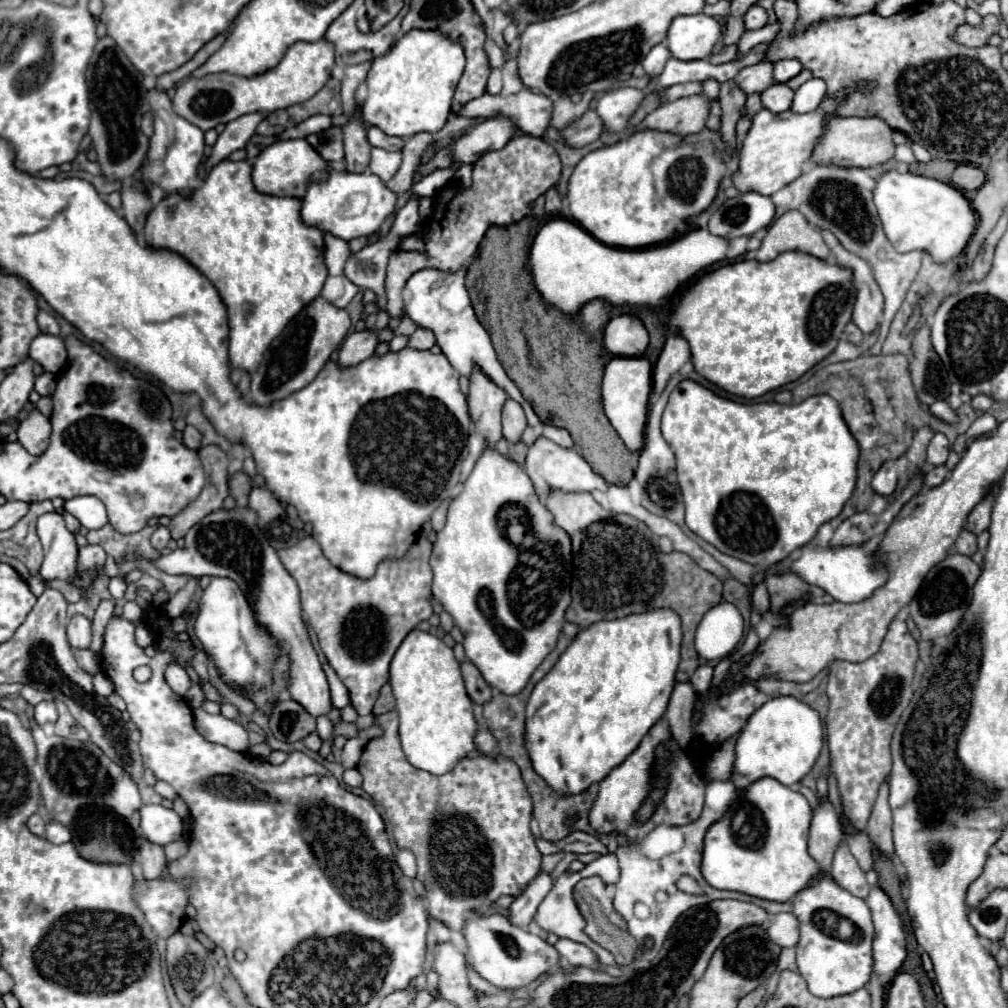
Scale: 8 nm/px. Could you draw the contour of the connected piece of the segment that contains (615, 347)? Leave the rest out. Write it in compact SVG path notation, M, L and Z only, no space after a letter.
M618 316L606 326L604 344L614 356L640 356L648 346L648 332L634 316Z

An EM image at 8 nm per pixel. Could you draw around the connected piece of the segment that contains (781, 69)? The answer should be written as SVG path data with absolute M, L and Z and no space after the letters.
M778 60L778 62L774 64L774 80L776 80L778 84L784 84L784 82L788 82L790 78L794 78L800 70L802 70L802 66L800 66L798 60Z

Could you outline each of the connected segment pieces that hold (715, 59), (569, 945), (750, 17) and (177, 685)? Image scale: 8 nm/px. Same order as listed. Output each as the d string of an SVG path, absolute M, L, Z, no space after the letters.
M732 44L732 46L724 46L722 52L712 54L708 60L710 60L712 64L724 64L724 62L732 62L734 58L736 58L736 46Z
M560 938L554 948L560 952L560 956L564 960L568 960L570 964L574 966L590 966L590 968L596 968L596 970L602 970L602 964L596 960L594 952L578 942L572 942L572 940L564 940Z
M752 6L746 16L744 16L744 28L746 30L756 30L766 26L766 12L760 6Z
M174 662L166 666L164 678L166 678L168 686L170 686L176 694L180 694L180 696L184 696L184 694L188 692L188 688L190 688L190 678L188 678L186 670L184 670L182 666L174 664Z

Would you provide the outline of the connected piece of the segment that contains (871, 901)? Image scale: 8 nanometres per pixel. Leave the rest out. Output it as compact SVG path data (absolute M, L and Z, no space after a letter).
M874 888L870 892L870 896L866 898L866 904L872 910L872 922L874 922L872 972L878 976L882 988L888 988L892 978L898 974L902 962L906 960L906 942L904 942L902 922L890 898L880 888Z

